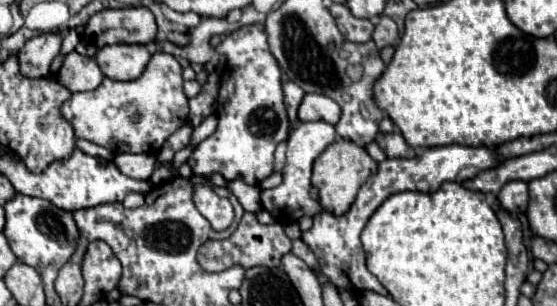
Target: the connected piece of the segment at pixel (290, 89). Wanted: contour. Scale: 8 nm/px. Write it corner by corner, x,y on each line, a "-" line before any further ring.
292,81
284,83
284,103
286,103
286,109
288,109
288,119
290,119
290,127
292,127
292,129
294,129
294,125
298,123
296,111
298,111
298,107
300,107
302,97
304,97
304,91
302,91
296,83
292,83

